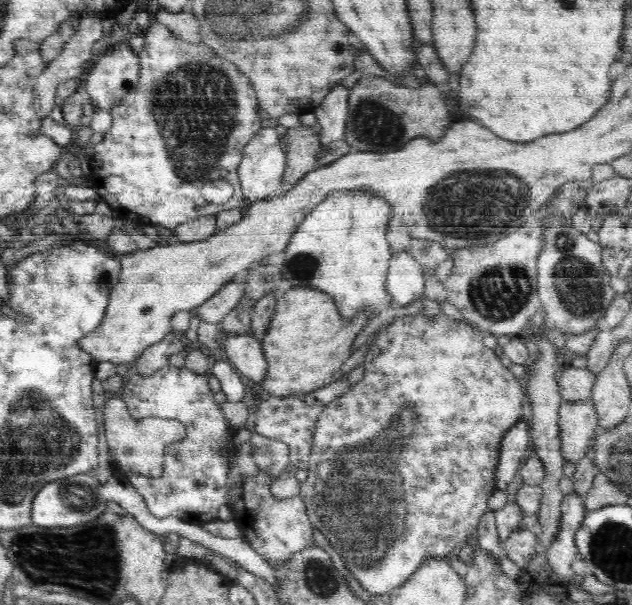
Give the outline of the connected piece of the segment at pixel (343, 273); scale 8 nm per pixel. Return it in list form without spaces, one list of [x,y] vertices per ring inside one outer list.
[[[364,188],[331,192],[331,196],[327,196],[323,202],[319,202],[313,212],[305,217],[290,239],[287,249],[284,251],[285,265],[279,279],[287,280],[291,284],[291,288],[310,286],[321,293],[327,293],[329,297],[333,298],[337,313],[348,322],[355,320],[355,316],[364,311],[371,311],[370,318],[372,319],[390,307],[392,302],[392,297],[386,288],[386,277],[393,252],[386,240],[390,218],[390,206],[386,200],[374,192],[369,192]]]

